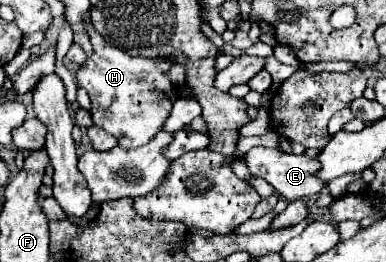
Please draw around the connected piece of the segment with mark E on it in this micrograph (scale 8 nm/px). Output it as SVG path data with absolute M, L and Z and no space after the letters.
M254 147L246 153L246 165L252 171L254 177L266 179L282 197L288 201L296 201L302 197L312 197L318 195L324 187L324 181L318 177L320 171L320 161L310 159L306 155L292 155L284 153L280 149L266 149L266 147Z

